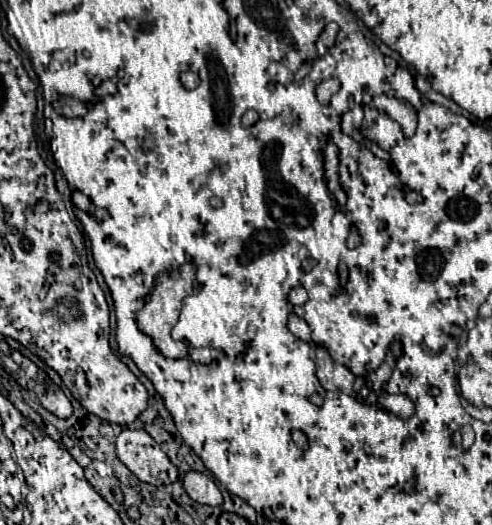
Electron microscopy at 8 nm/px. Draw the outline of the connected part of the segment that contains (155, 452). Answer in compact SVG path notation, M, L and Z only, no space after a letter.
M124 429L116 437L118 459L144 483L156 483L160 473L168 473L170 481L178 479L178 469L170 463L168 455L158 447L158 443L144 431Z

